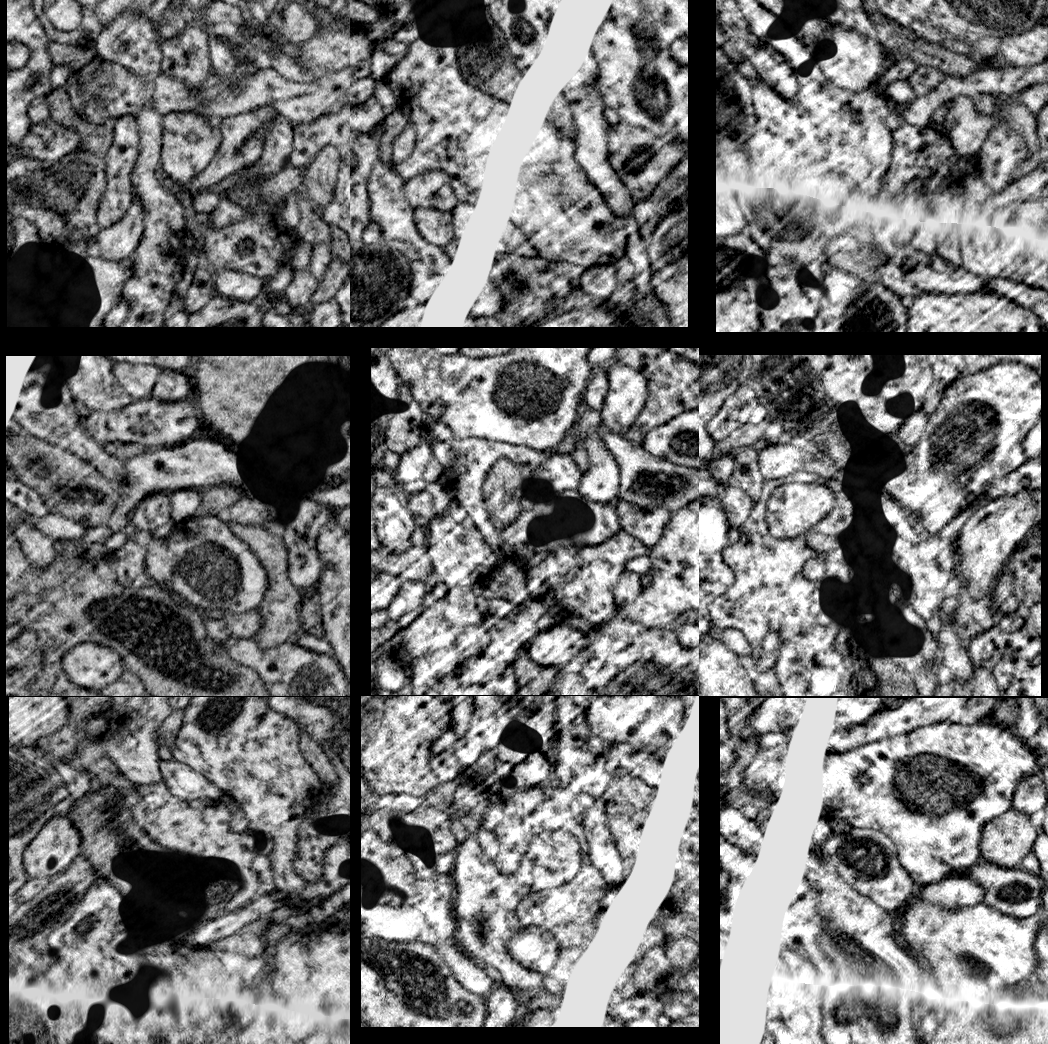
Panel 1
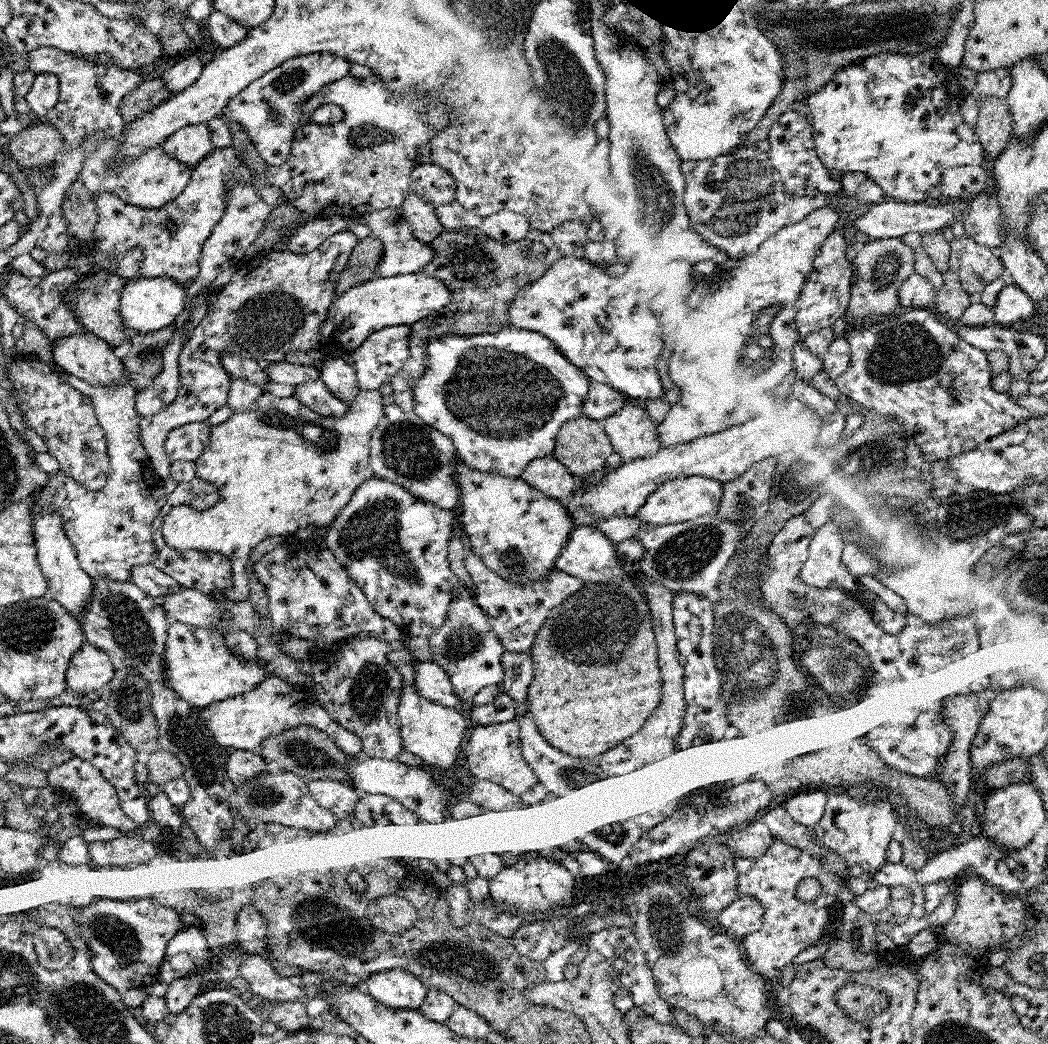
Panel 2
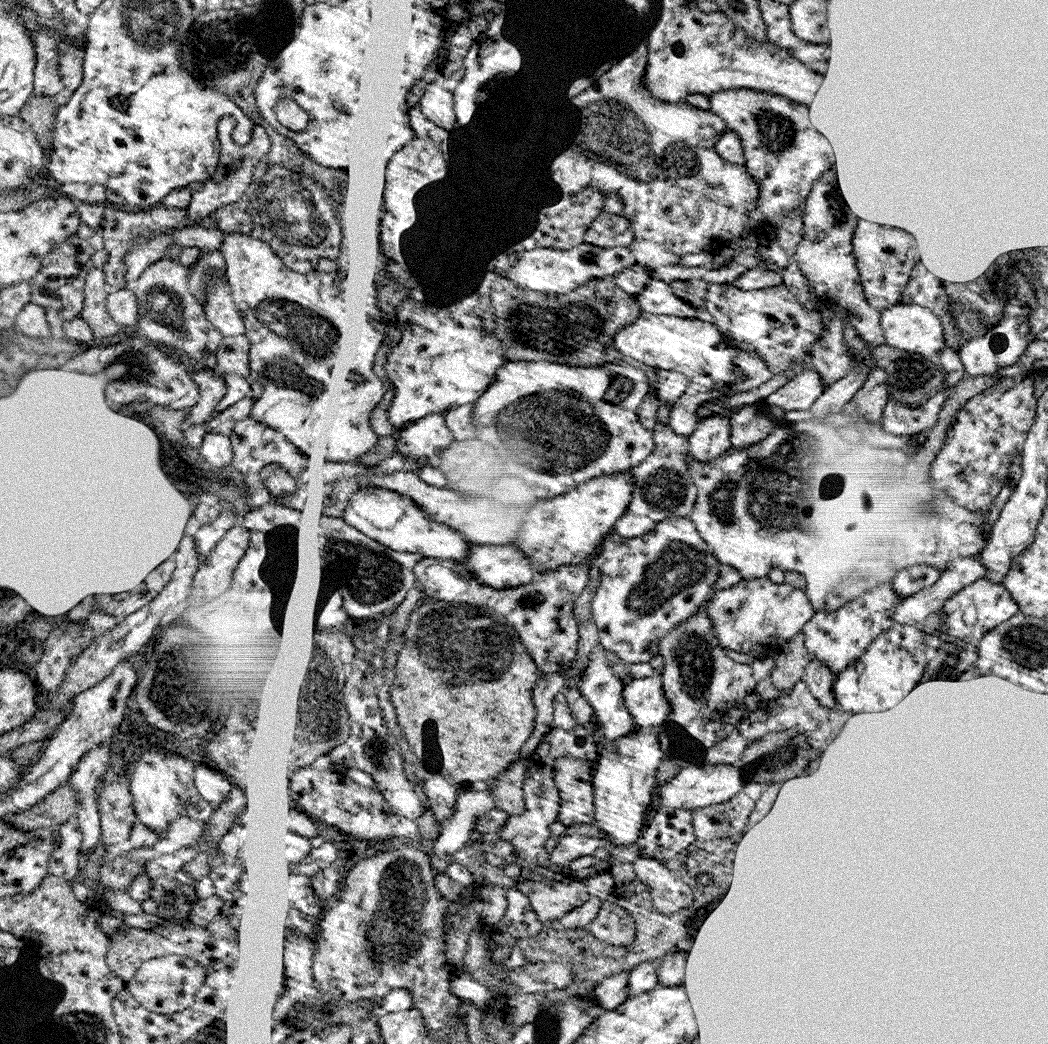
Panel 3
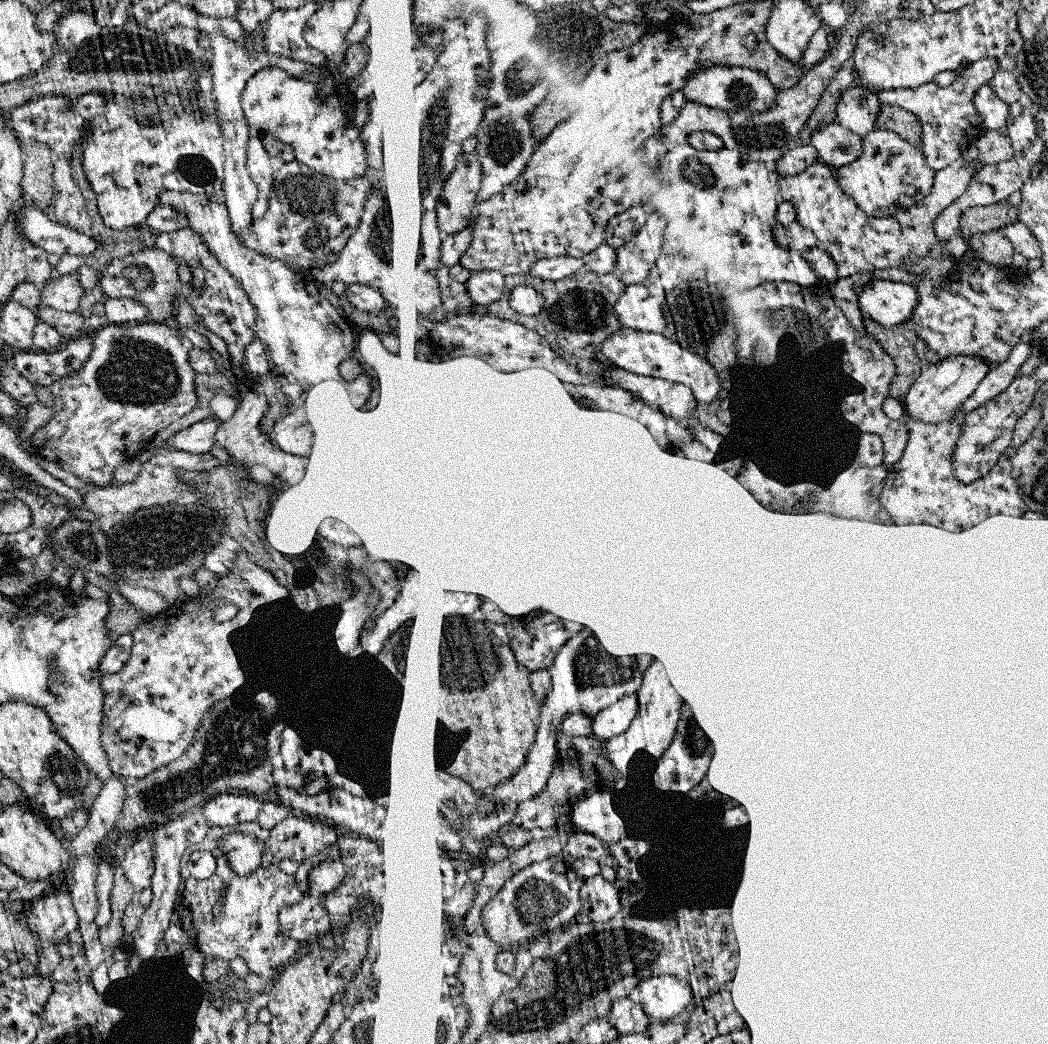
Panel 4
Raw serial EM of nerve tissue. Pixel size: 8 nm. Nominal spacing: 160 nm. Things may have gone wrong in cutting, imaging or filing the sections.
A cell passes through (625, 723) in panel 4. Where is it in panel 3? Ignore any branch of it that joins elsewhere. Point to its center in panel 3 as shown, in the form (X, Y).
(648, 703)

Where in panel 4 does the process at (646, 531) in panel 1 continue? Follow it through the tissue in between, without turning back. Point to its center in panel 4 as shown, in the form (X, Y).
(793, 162)

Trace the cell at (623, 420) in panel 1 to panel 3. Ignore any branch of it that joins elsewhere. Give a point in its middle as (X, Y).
(815, 18)

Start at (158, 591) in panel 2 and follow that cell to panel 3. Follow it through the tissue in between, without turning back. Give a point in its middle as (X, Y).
(915, 579)

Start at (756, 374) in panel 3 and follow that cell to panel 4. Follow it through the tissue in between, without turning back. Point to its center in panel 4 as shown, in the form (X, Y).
(659, 355)

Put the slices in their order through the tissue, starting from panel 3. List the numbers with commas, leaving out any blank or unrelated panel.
3, 2, 4, 1

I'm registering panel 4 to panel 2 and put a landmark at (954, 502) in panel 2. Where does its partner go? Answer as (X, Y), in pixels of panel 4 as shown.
(80, 519)

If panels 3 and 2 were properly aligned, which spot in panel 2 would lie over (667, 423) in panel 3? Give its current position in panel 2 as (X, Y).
(383, 379)

